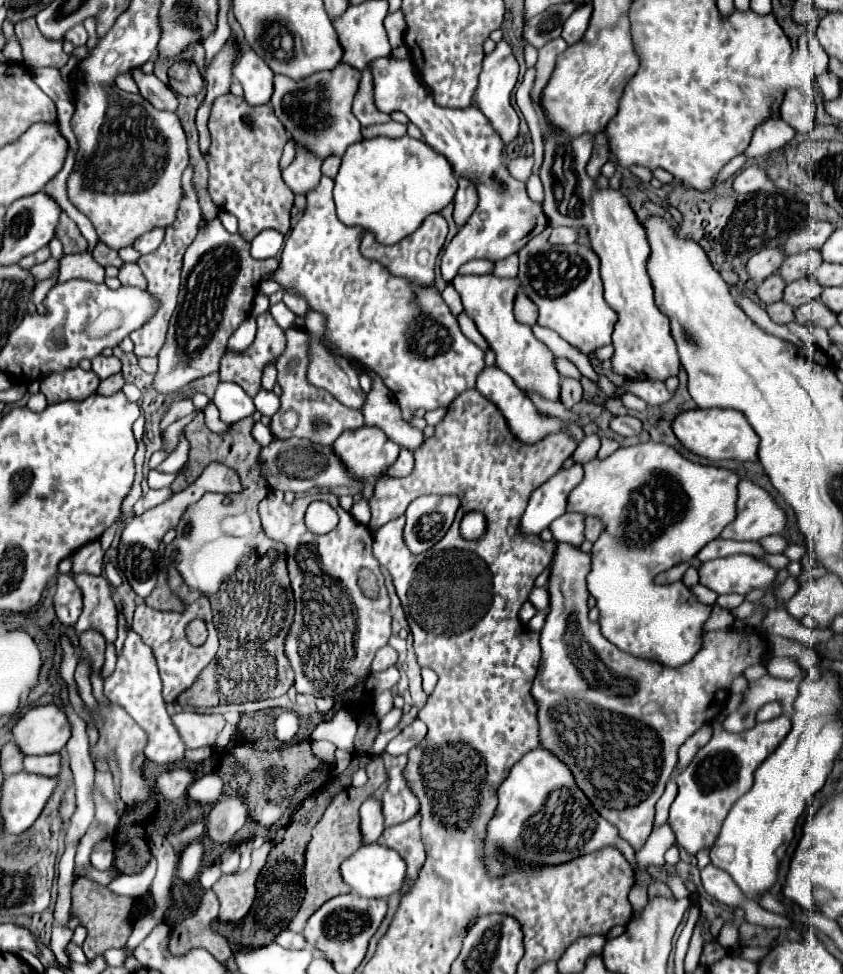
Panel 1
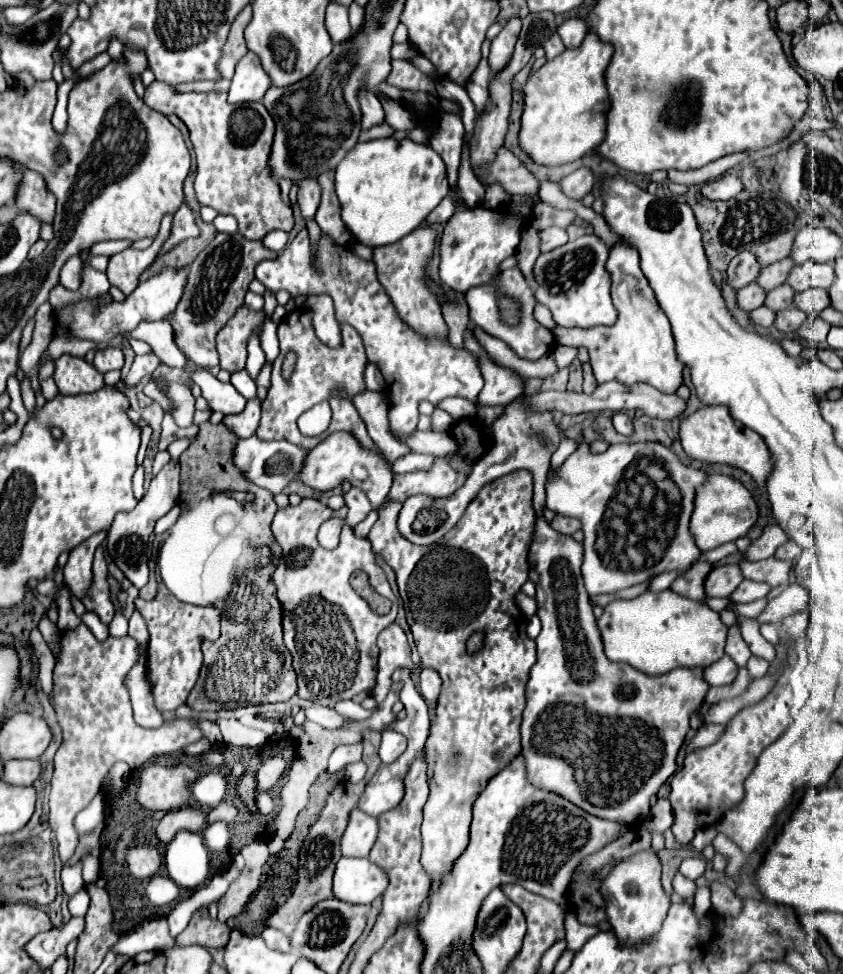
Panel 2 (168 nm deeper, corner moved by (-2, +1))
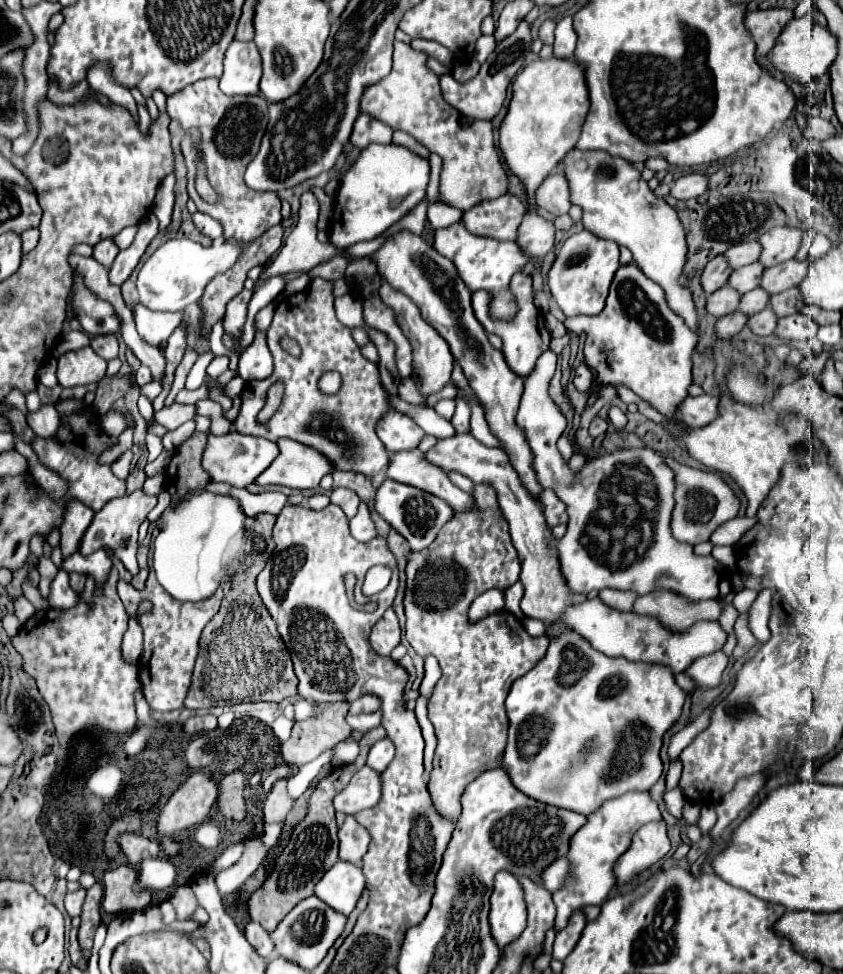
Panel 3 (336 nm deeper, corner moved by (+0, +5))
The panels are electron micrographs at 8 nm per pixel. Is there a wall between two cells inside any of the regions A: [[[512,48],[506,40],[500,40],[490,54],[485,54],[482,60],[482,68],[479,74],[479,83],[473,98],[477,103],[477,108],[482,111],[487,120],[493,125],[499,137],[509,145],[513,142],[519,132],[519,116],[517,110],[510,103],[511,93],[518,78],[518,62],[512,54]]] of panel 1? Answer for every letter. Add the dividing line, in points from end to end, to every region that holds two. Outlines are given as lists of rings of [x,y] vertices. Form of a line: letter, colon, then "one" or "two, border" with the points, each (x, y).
A: one

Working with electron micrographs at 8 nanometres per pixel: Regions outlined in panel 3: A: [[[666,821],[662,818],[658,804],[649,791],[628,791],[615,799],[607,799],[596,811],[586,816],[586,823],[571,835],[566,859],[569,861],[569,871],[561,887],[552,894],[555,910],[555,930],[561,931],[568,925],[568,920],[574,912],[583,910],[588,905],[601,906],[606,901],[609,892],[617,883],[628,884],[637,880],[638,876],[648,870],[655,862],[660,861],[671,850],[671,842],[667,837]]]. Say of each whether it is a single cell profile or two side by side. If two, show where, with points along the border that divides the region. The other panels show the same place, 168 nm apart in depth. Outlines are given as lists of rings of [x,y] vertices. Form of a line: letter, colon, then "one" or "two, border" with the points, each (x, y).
A: two, border (662, 819), (646, 822), (632, 836), (629, 846), (617, 859), (613, 867), (616, 882)

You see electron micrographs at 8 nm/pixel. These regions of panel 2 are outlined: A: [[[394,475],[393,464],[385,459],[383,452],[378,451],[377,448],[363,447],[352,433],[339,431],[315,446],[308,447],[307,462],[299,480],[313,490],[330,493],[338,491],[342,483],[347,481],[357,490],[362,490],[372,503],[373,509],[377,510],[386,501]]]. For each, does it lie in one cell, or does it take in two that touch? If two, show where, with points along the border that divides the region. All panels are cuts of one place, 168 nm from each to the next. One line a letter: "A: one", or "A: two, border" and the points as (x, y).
A: one

